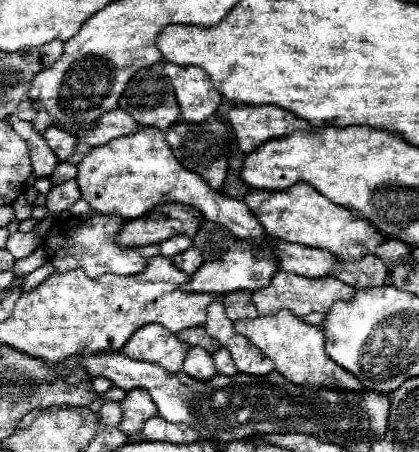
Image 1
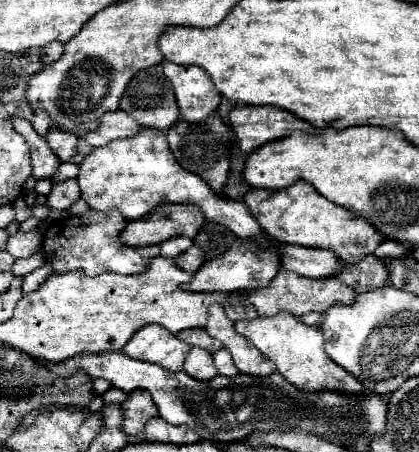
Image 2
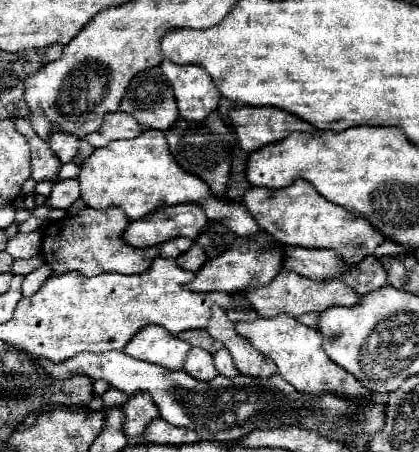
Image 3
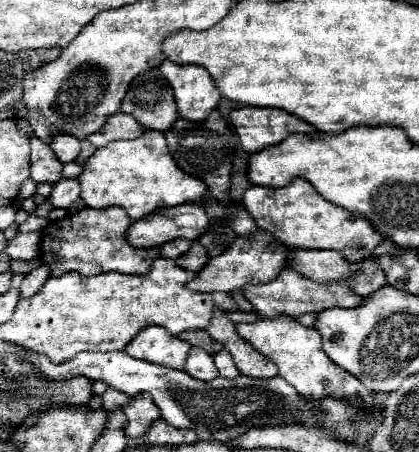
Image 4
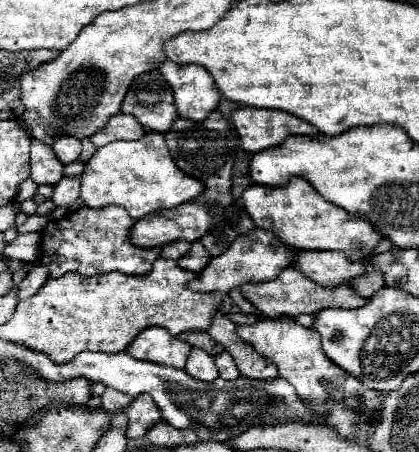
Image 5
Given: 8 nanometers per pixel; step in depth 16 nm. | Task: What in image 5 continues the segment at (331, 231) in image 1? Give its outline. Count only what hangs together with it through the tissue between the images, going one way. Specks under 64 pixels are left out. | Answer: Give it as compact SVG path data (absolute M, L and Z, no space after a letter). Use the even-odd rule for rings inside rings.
M292 178L288 186L280 188L250 186L244 192L242 202L258 228L272 232L280 242L298 250L338 250L348 260L362 262L372 256L372 250L382 240L368 220L352 216L344 208L330 204L304 178Z

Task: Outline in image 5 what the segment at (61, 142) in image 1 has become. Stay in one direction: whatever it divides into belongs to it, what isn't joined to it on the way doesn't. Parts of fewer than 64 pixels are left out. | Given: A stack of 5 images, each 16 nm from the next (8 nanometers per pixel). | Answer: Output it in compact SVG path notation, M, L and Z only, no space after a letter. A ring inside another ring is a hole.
M56 136L52 150L54 150L54 154L58 156L60 162L70 164L70 162L78 160L82 146L80 146L80 140L76 140L74 136Z

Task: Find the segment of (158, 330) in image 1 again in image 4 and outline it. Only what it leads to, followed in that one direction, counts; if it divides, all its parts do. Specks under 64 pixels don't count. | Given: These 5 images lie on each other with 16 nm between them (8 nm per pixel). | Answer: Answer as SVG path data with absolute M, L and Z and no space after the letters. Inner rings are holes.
M160 326L144 328L144 332L140 332L140 336L136 336L136 340L128 344L128 348L124 348L124 352L130 354L132 358L176 370L184 368L188 350L190 350L188 342L178 340L170 332L164 332L164 328Z

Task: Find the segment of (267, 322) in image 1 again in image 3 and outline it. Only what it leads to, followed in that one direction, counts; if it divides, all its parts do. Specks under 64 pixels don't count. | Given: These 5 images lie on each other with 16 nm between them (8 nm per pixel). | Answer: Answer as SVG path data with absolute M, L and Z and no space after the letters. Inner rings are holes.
M280 312L274 318L256 318L252 322L236 322L236 332L244 336L246 340L250 340L264 356L268 356L278 366L278 374L300 392L316 394L316 396L324 392L332 392L332 394L348 396L348 398L358 396L358 400L370 398L370 392L352 374L344 372L344 368L340 368L326 356L322 348L322 332L318 332L318 328L304 326L288 312Z

